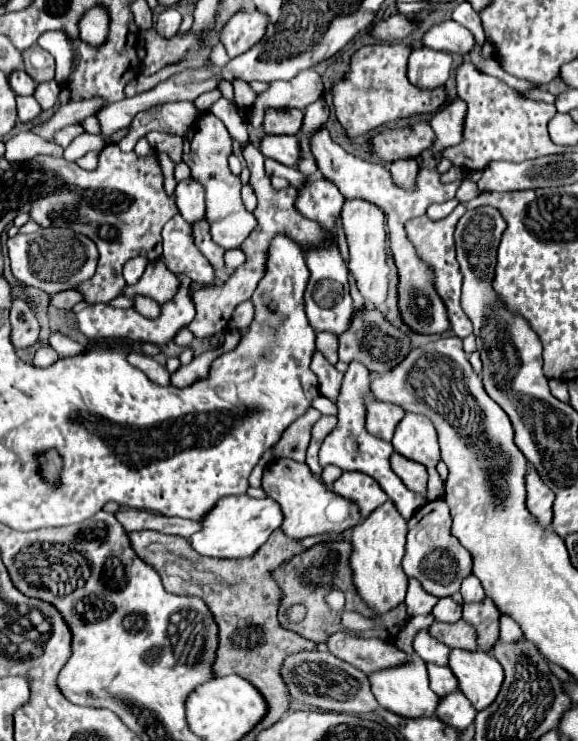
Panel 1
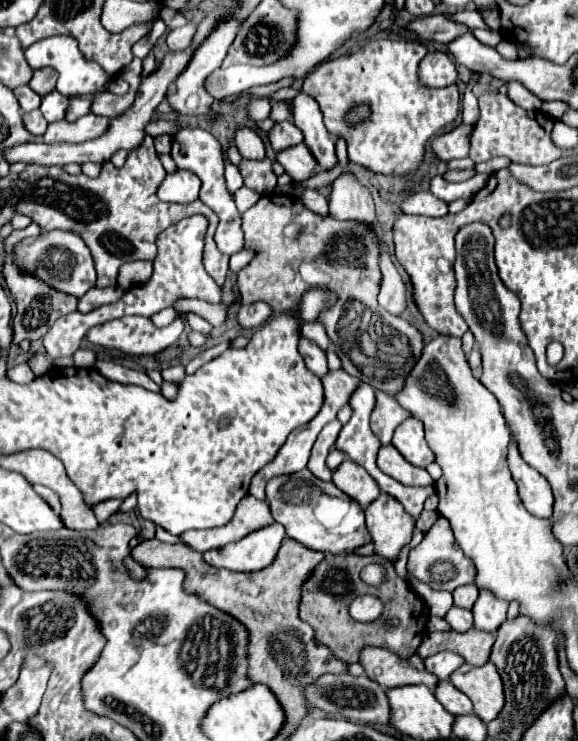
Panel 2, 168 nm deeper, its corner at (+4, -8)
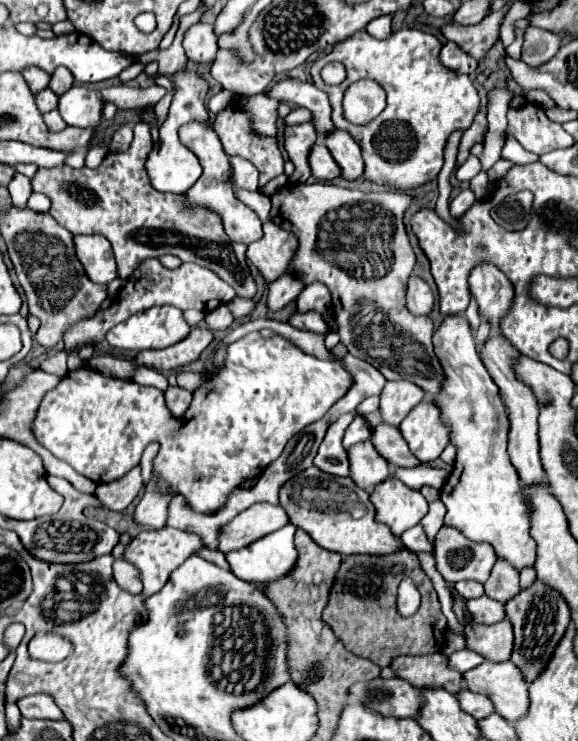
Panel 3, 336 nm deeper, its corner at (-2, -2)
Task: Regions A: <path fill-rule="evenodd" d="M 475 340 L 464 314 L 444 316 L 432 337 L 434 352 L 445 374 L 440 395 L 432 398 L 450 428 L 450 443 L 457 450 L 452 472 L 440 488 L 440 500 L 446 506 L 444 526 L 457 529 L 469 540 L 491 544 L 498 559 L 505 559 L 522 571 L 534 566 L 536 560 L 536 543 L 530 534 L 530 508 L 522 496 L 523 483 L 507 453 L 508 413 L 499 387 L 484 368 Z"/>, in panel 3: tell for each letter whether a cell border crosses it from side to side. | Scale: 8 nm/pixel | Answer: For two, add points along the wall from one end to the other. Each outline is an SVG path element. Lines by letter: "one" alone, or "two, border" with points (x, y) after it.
A: one

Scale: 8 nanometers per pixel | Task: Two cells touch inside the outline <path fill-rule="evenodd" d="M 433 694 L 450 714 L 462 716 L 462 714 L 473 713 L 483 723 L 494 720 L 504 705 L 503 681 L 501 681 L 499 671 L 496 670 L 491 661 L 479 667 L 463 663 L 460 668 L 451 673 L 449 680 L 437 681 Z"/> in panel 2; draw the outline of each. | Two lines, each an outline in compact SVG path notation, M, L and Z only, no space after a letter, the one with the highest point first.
M491 661L479 667L463 663L451 673L449 681L469 697L472 713L483 723L494 720L503 709L503 681Z
M438 680L433 694L437 701L454 716L472 713L472 702L469 697L455 688L449 680Z

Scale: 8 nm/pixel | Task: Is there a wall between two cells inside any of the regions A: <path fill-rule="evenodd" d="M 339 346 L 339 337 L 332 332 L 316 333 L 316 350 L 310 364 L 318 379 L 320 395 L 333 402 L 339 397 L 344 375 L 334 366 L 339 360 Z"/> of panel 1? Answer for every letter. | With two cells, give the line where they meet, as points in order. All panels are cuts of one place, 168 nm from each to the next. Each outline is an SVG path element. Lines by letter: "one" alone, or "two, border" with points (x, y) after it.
A: two, border (316, 349), (324, 357), (333, 364)

